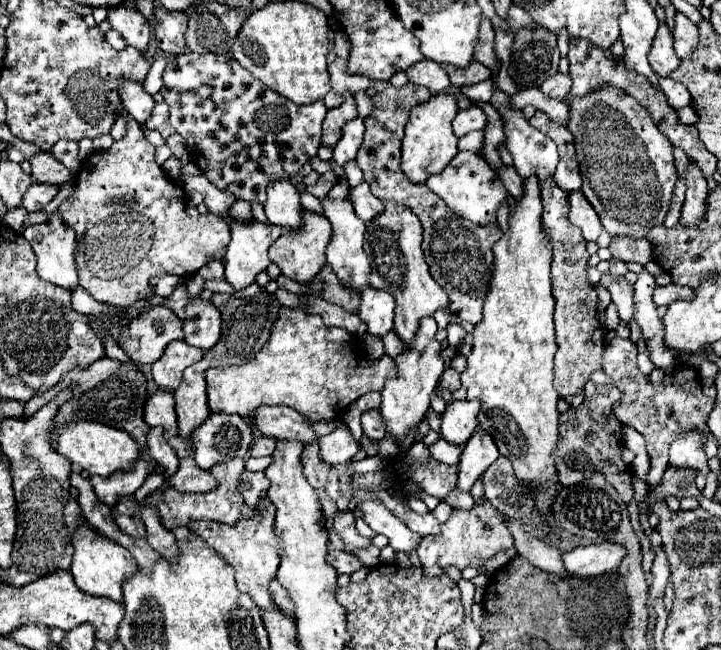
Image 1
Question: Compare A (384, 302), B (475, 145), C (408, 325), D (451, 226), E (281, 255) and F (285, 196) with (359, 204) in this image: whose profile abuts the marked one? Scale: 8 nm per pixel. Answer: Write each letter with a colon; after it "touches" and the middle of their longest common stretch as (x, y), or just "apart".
A: apart
B: apart
C: touches (378, 214)
D: touches (371, 191)
E: apart
F: apart

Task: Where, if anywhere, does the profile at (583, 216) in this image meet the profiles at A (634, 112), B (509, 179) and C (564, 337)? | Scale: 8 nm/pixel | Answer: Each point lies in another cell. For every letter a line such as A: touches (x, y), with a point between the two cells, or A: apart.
A: touches (593, 208)
B: apart
C: touches (572, 222)

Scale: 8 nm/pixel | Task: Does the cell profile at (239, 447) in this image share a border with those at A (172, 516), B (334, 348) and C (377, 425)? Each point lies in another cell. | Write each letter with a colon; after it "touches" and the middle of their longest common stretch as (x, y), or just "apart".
A: touches (232, 458)
B: touches (231, 413)
C: apart

